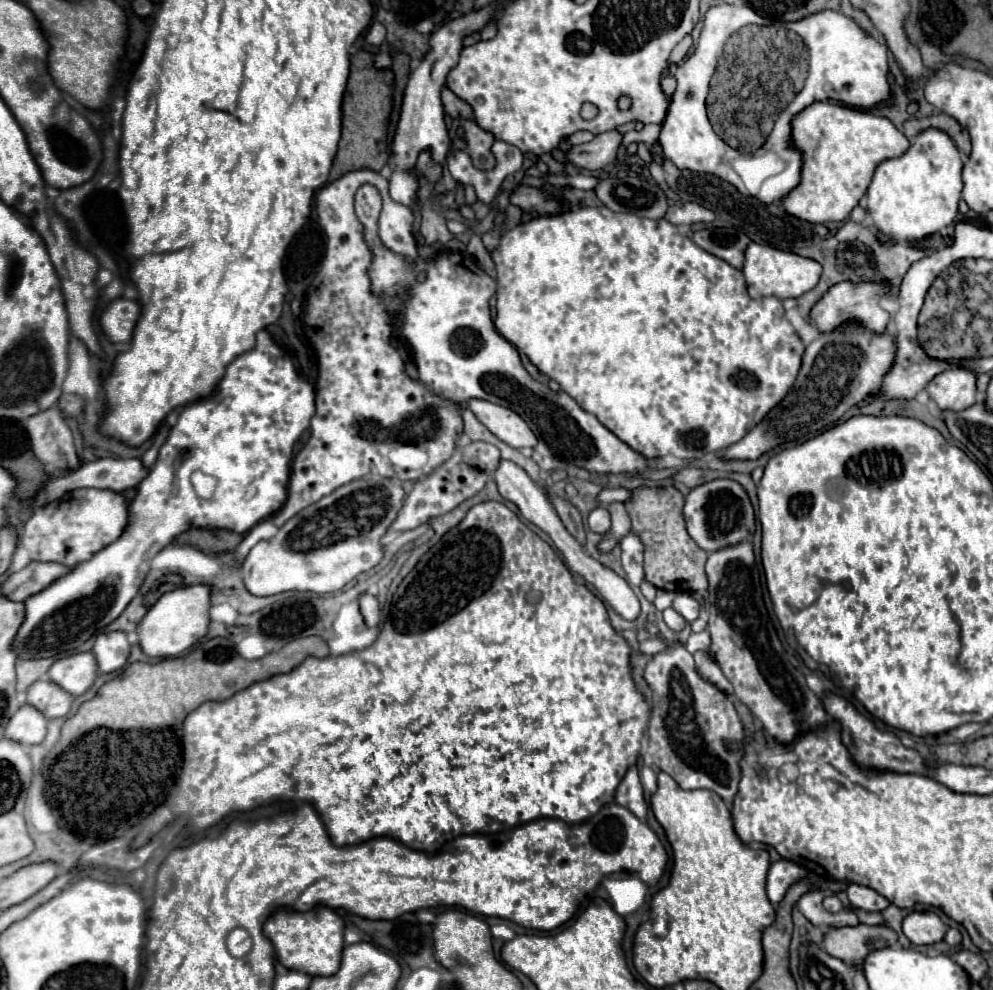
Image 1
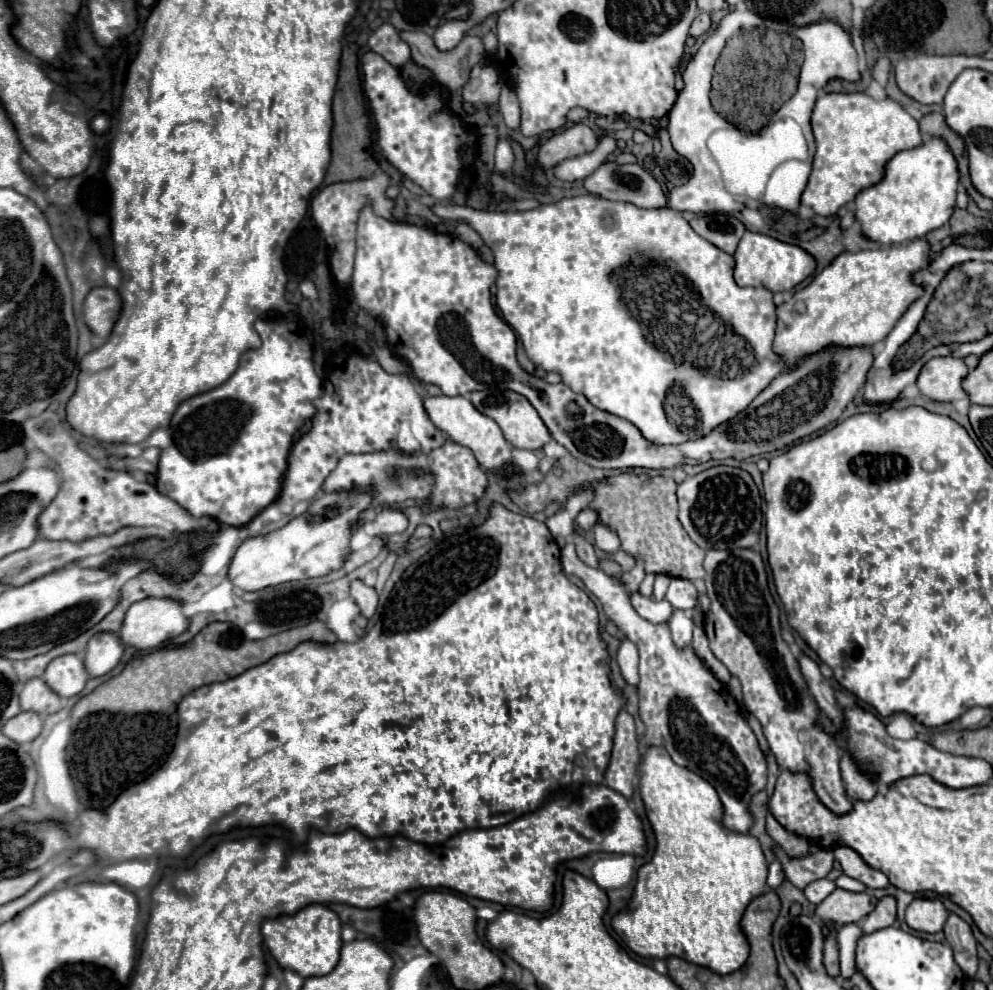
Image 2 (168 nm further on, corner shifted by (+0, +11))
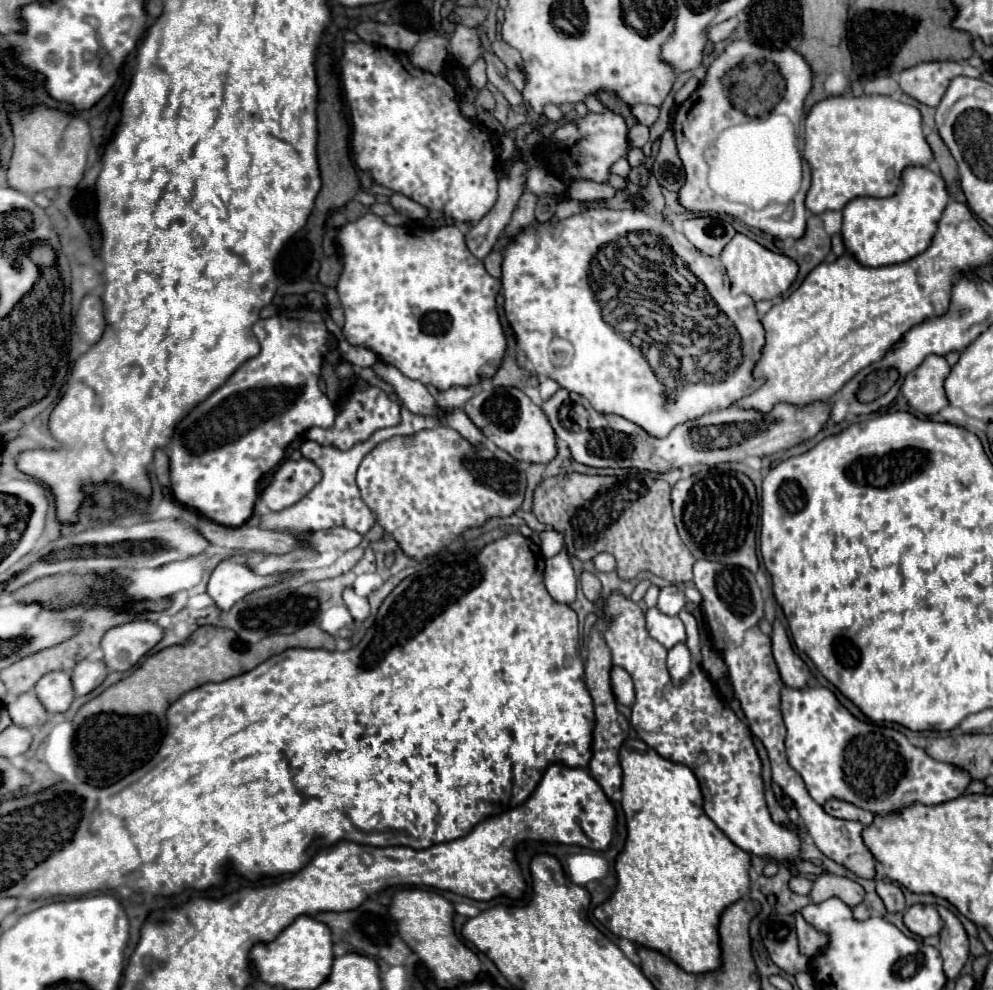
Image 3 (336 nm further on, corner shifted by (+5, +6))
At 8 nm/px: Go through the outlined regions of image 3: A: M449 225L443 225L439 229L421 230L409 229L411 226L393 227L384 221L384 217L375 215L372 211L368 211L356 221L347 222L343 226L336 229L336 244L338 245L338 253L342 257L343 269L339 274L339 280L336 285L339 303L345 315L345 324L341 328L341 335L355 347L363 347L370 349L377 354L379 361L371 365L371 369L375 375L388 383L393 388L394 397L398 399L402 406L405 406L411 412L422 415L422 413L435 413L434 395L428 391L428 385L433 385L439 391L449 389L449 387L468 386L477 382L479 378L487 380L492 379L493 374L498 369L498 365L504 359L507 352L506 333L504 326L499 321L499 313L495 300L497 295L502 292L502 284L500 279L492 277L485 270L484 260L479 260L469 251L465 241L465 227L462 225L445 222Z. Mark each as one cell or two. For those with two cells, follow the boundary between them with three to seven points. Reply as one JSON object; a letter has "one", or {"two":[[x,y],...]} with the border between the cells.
{"A":{"two":[[379,360],[392,364],[406,376],[417,379],[426,386]]}}

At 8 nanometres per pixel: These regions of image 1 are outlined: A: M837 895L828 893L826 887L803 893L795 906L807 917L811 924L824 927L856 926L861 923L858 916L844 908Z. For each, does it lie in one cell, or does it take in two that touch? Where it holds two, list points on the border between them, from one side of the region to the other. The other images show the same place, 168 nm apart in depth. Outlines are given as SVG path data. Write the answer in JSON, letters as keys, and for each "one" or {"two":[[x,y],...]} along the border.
{"A":{"two":[[827,894],[822,900],[822,905],[826,910],[837,912],[844,909]]}}

